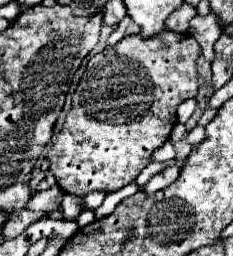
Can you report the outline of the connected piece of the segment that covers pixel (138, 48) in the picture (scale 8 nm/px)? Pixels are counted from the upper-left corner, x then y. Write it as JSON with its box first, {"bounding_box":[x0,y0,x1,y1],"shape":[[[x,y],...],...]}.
{"bounding_box":[46,30,200,198],"shape":[[[164,30],[152,38],[128,36],[116,46],[108,46],[106,50],[94,54],[88,60],[86,72],[82,74],[72,98],[72,102],[80,104],[68,112],[56,144],[46,154],[50,160],[50,172],[56,176],[58,186],[68,194],[84,198],[96,190],[116,192],[132,182],[142,172],[142,168],[148,166],[152,152],[170,138],[172,126],[176,124],[178,104],[198,94],[198,56],[200,46],[192,36],[170,30]]]}

